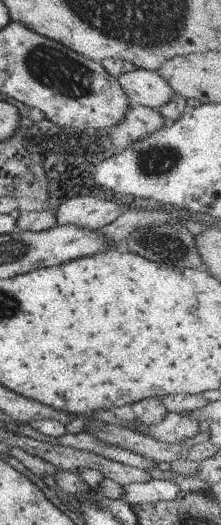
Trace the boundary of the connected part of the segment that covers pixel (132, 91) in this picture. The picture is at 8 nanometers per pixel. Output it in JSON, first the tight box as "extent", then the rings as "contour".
{"extent":[118,68,174,110],"contour":[[[135,68],[118,78],[123,91],[130,97],[132,105],[147,106],[158,110],[171,101],[174,91],[169,82],[153,70]]]}

